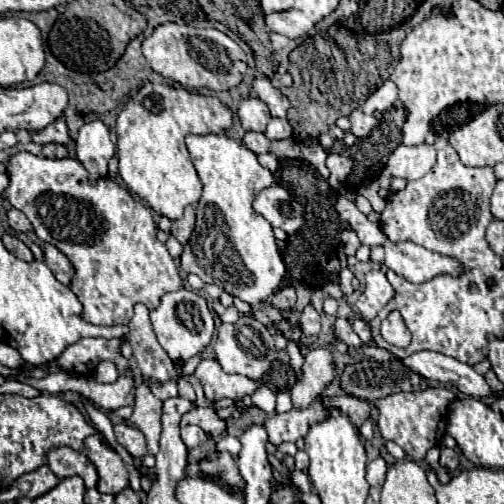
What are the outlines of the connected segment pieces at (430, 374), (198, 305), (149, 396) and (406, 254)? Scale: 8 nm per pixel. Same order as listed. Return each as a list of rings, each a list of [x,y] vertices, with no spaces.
[[[416,352],[404,360],[408,368],[416,374],[424,376],[426,380],[438,380],[444,386],[456,386],[462,394],[472,398],[486,398],[492,396],[484,376],[480,376],[472,366],[458,362],[456,358],[444,356],[440,352]]]
[[[186,288],[166,294],[164,300],[160,302],[160,306],[150,312],[150,320],[152,320],[160,346],[166,350],[166,354],[176,364],[184,364],[188,358],[200,354],[208,346],[208,342],[212,340],[212,334],[214,334],[212,312],[204,306],[204,302],[198,294],[194,294],[192,290],[186,290]]]
[[[146,384],[136,388],[136,404],[130,420],[146,436],[148,454],[156,456],[162,432],[162,402],[148,390]]]
[[[386,240],[384,250],[386,250],[384,264],[396,274],[404,276],[406,280],[412,280],[414,284],[428,282],[440,274],[458,276],[464,272],[464,266],[456,258],[430,252],[412,242]]]

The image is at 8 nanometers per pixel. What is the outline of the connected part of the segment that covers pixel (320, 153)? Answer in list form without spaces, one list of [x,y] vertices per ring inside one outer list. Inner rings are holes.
[[[308,138],[300,142],[300,150],[302,150],[302,158],[306,162],[310,162],[324,178],[328,178],[328,168],[326,168],[326,156],[328,152],[320,146],[320,142],[316,138]]]

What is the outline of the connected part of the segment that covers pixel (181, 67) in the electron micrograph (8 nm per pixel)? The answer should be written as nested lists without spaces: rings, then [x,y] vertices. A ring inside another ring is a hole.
[[[166,22],[142,42],[142,52],[150,68],[188,90],[208,88],[214,92],[236,88],[246,74],[244,50],[216,28],[192,28],[186,24]]]

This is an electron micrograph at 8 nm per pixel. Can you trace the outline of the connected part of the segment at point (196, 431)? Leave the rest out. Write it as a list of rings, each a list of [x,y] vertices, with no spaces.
[[[184,426],[180,430],[180,436],[182,436],[182,442],[186,444],[186,448],[196,448],[202,442],[206,442],[206,438],[208,438],[206,432],[202,428],[198,428],[198,426]]]

